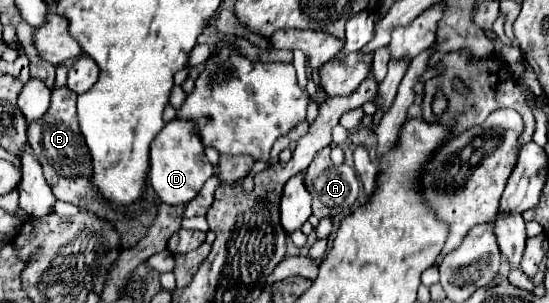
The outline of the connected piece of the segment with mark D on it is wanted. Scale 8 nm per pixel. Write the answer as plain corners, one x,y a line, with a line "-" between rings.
183,119
169,121
151,143
147,183
155,189
155,193
163,203
169,205
189,203
197,195
201,185
213,175
213,171
215,171
213,165
203,153
203,143
193,121
183,121

